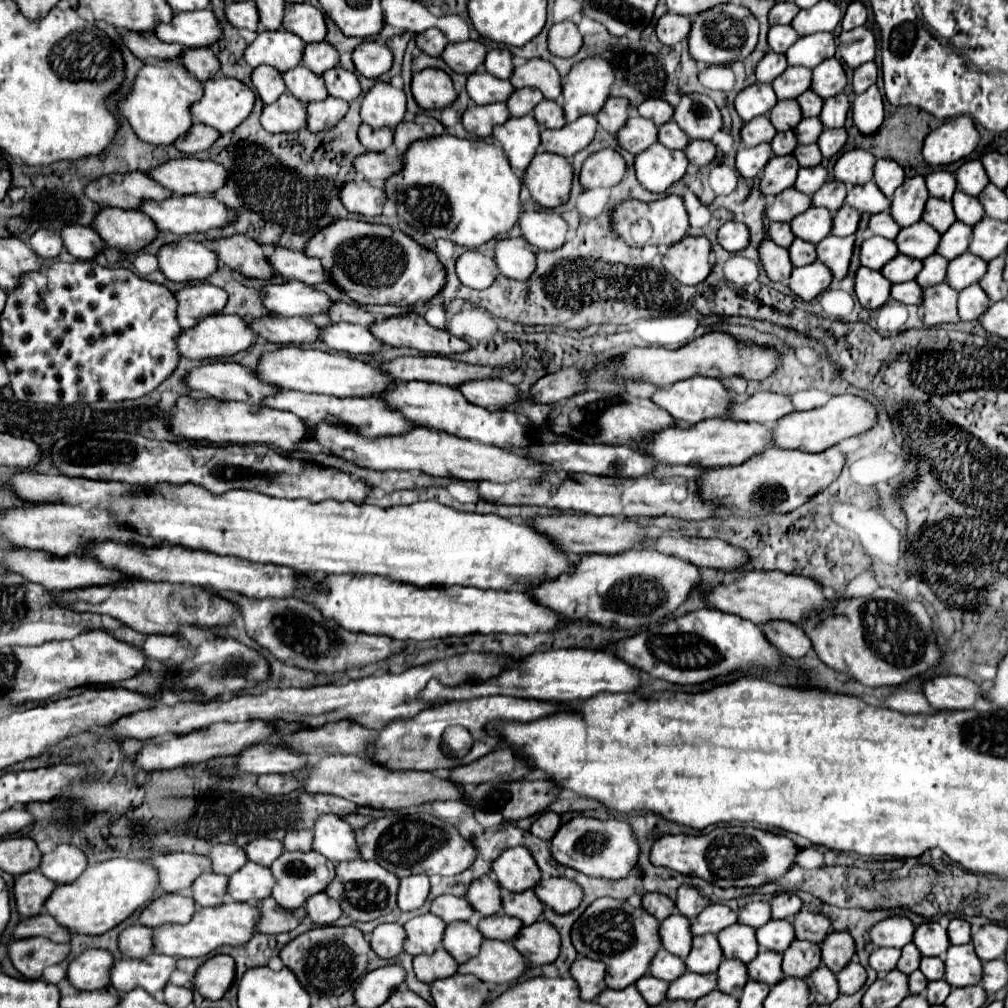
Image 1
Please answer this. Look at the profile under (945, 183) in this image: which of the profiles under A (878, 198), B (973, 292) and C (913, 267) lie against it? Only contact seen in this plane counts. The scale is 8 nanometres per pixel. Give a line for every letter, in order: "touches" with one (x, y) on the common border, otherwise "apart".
A: apart
B: apart
C: apart

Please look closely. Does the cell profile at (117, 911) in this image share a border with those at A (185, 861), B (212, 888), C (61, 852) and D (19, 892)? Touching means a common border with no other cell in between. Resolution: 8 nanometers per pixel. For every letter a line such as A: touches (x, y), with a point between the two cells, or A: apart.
A: touches (156, 871)
B: apart
C: touches (76, 878)
D: touches (48, 897)

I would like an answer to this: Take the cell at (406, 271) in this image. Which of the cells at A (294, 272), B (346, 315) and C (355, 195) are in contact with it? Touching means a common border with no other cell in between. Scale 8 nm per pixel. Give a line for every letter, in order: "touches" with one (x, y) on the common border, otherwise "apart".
A: touches (320, 263)
B: touches (360, 305)
C: touches (361, 217)

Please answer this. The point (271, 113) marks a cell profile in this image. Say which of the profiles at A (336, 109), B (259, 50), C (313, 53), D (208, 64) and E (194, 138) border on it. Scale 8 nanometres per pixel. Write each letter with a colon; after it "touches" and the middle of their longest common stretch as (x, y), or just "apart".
A: touches (305, 115)
B: apart
C: apart
D: apart
E: apart

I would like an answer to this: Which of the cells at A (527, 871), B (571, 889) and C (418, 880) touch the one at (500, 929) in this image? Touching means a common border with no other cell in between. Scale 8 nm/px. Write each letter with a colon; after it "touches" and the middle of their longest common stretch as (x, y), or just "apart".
A: apart
B: apart
C: apart

